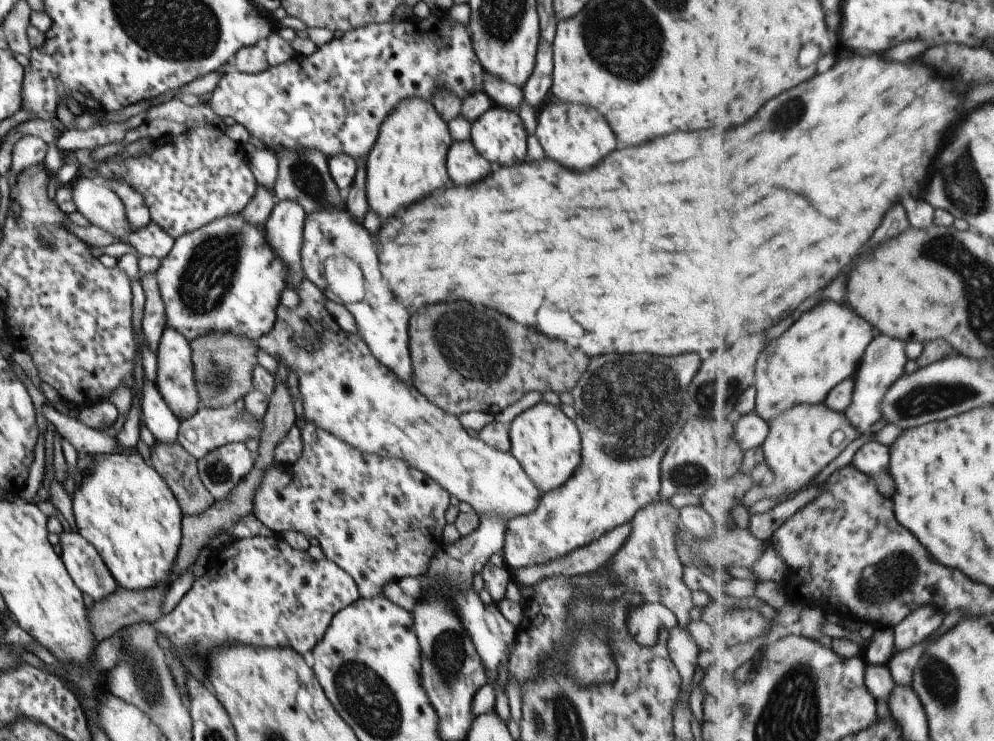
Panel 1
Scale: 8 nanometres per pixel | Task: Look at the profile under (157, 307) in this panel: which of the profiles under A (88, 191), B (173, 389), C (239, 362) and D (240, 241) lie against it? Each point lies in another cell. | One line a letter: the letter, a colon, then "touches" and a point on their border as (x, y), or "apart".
A: apart
B: touches (159, 337)
C: apart
D: touches (160, 297)

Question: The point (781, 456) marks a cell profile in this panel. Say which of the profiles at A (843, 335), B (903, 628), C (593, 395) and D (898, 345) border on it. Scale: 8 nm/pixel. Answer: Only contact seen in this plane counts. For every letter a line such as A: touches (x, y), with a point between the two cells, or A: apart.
A: touches (794, 405)
B: apart
C: apart
D: touches (852, 423)

